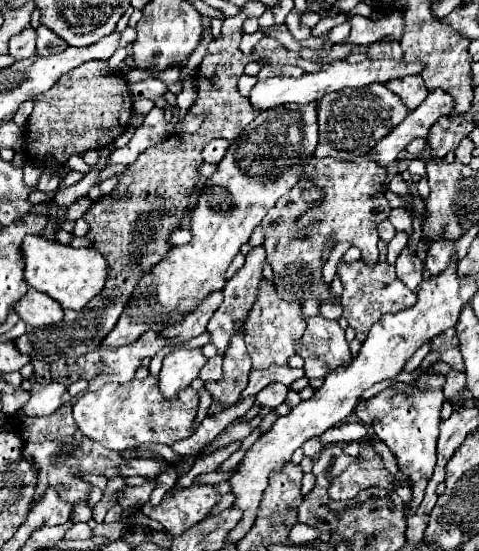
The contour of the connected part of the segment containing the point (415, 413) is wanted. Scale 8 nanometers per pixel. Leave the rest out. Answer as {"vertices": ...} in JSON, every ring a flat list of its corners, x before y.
{"vertices":[[421,371,413,381,411,391,399,391,389,387,371,399,359,401,359,405,355,407,355,415,363,423,373,425,377,437,395,453,399,469,407,473,411,479,413,501,411,505,407,505,407,513,413,513,419,507,427,481,433,475,435,445,439,437,439,413,445,403,443,385,445,385,445,375]]}

